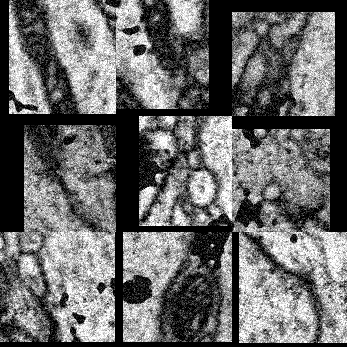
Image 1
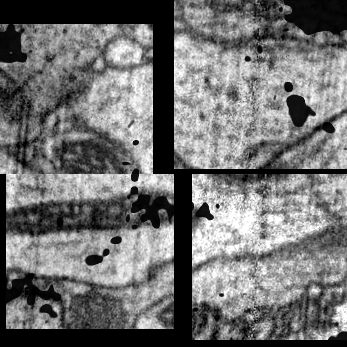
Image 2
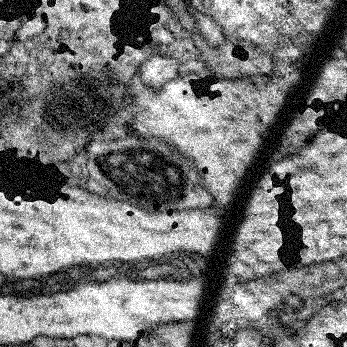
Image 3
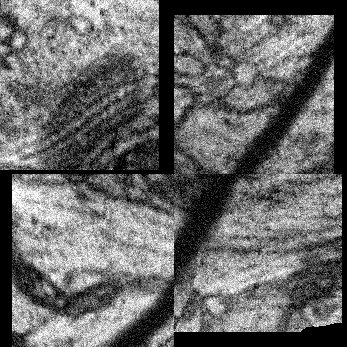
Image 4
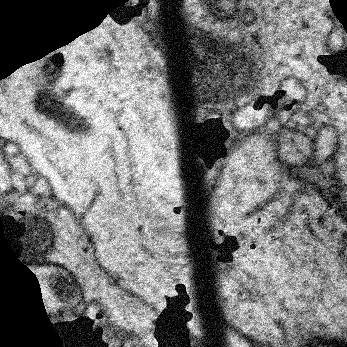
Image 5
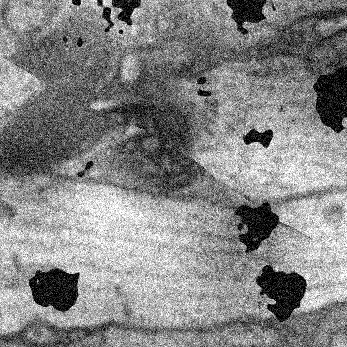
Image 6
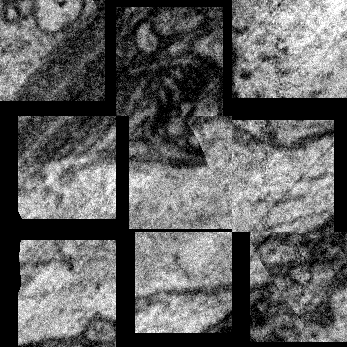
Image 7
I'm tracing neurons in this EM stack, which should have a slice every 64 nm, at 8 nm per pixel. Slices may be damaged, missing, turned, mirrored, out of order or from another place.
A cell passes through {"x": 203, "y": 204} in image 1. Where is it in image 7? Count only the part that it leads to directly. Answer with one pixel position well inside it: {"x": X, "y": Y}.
{"x": 148, "y": 43}

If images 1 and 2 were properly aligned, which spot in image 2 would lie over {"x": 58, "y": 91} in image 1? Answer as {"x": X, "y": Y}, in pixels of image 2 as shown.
{"x": 84, "y": 218}

